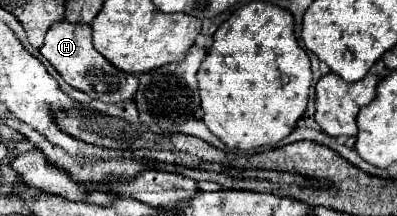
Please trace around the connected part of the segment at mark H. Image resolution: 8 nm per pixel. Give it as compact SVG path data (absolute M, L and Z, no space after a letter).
M59 21L57 25L53 25L53 29L47 31L45 43L39 51L53 65L53 69L65 79L65 83L87 93L91 99L99 99L103 103L121 103L129 101L139 87L139 79L135 75L119 71L101 53L95 51L91 43L89 25L73 25L69 21Z

